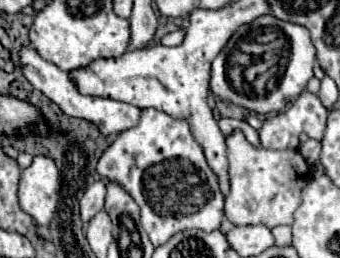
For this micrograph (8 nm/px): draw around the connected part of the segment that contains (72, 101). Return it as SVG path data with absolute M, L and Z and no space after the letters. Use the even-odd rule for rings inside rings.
M25 47L21 51L21 67L23 67L23 75L27 77L27 81L35 89L45 93L55 105L59 105L63 113L67 113L69 117L81 117L81 119L97 125L103 135L117 135L117 133L125 131L127 127L133 127L139 121L139 113L141 113L139 107L131 107L129 103L115 101L115 99L105 99L105 97L93 97L93 95L79 93L75 81L71 79L71 75L67 71L61 71L57 65L41 59L39 53L31 47Z

